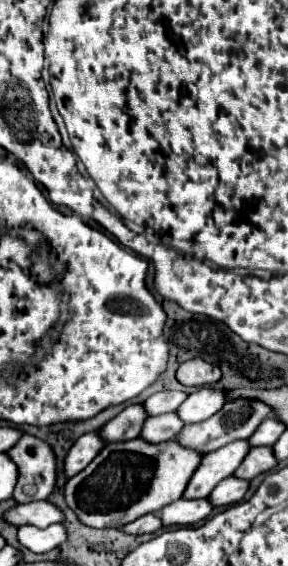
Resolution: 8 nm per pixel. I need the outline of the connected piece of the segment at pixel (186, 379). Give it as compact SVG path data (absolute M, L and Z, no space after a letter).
M191 359L177 369L177 379L187 387L205 387L221 379L221 369L205 363L203 359Z

